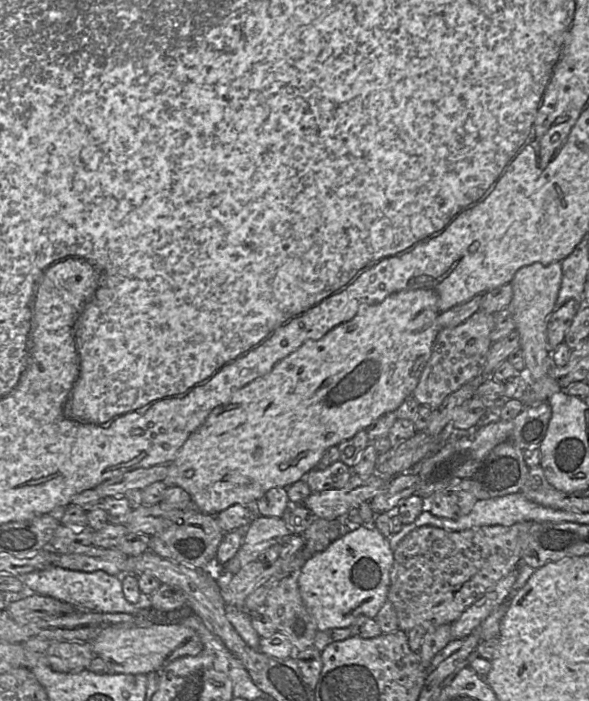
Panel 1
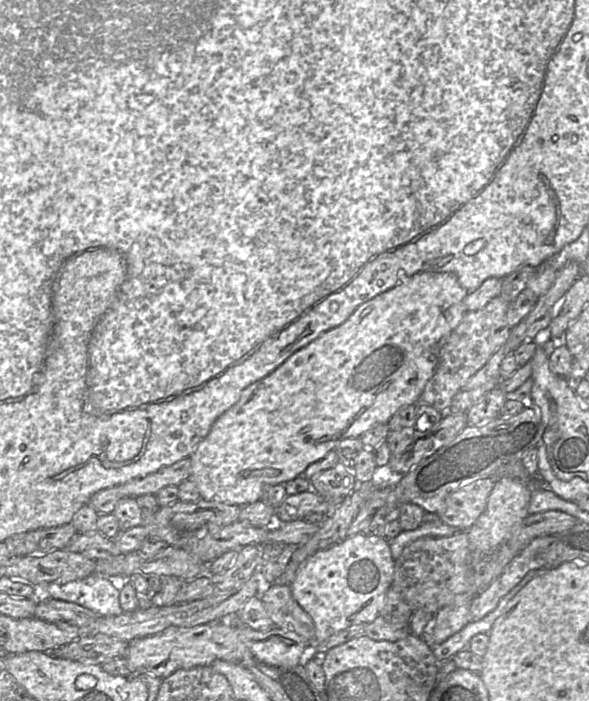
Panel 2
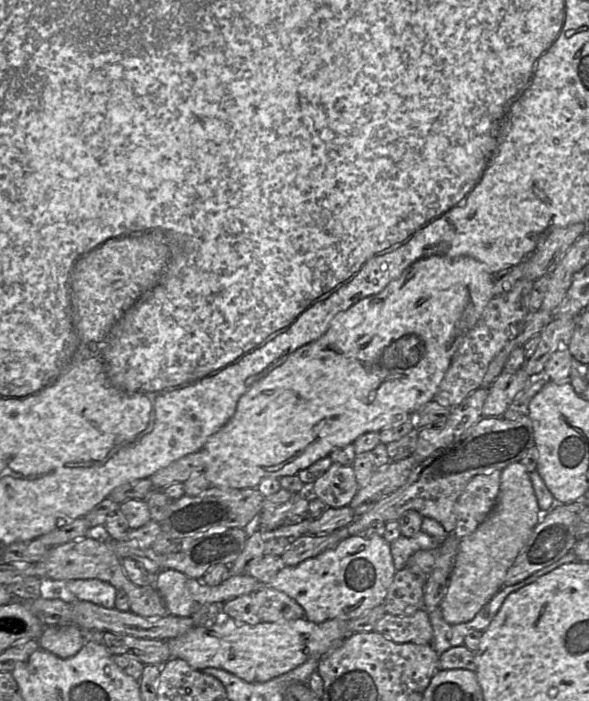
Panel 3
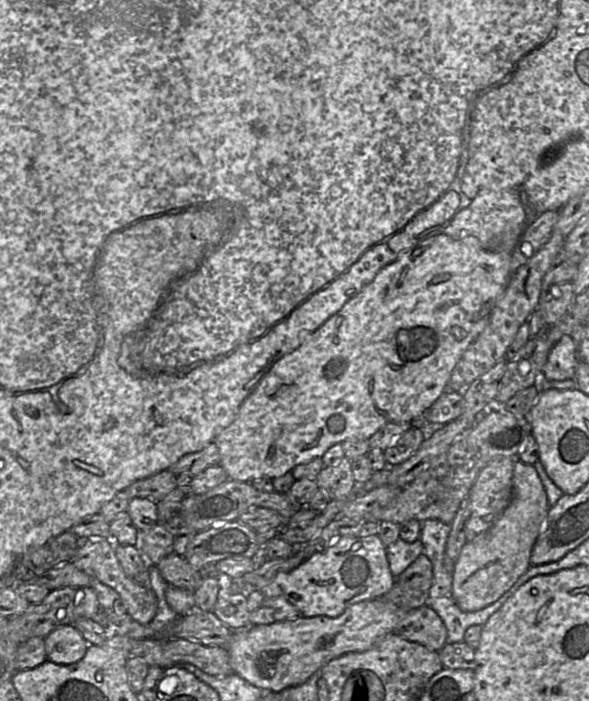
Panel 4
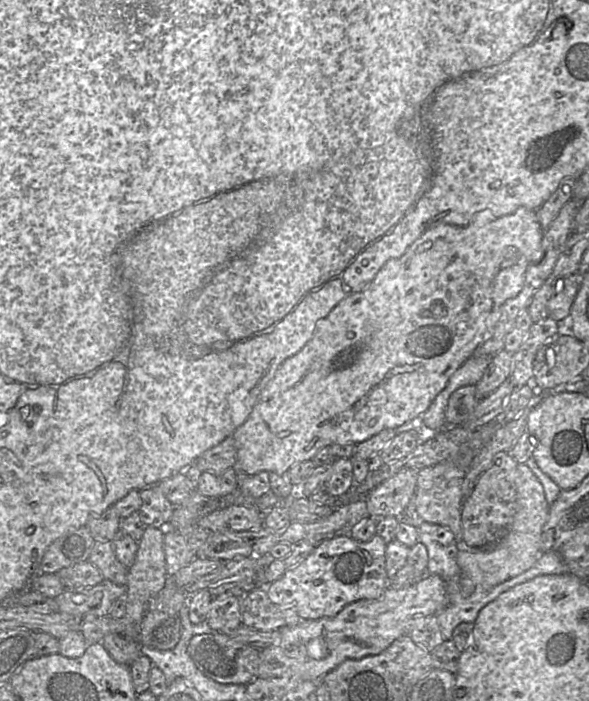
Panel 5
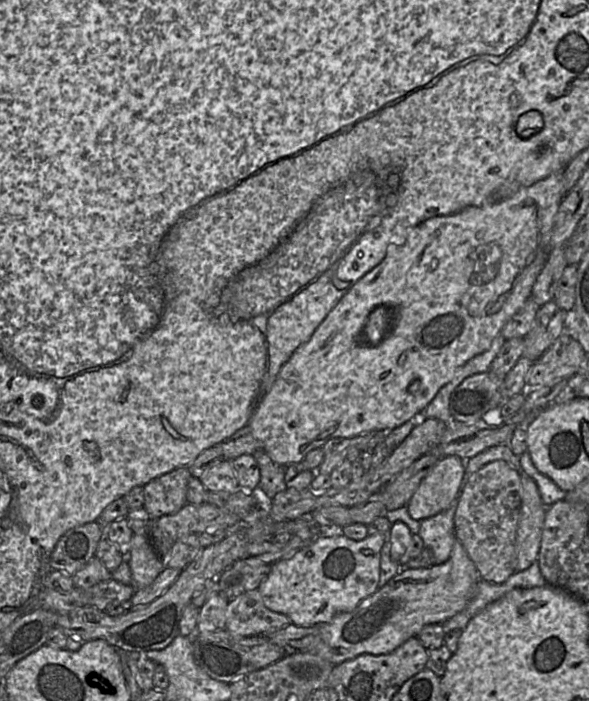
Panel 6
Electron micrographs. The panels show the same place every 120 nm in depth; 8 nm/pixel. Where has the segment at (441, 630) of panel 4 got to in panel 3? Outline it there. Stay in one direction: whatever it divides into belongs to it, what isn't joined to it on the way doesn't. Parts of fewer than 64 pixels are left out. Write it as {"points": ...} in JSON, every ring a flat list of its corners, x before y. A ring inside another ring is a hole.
{"points":[[424,609,405,617,385,614,375,624,373,631,397,644,430,645,433,640,429,614]]}

